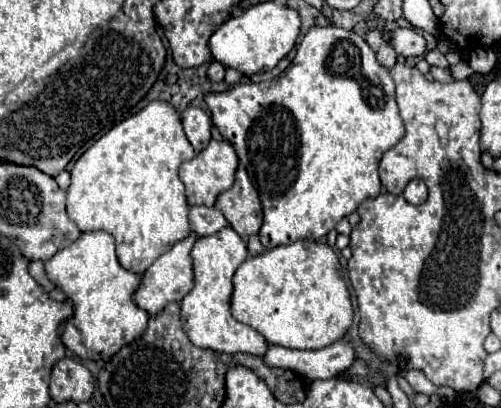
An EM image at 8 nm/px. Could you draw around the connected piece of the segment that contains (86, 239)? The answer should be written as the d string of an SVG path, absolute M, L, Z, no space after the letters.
M108 232L82 234L74 244L46 260L44 270L74 306L72 318L64 324L62 342L78 358L92 360L100 356L114 356L124 344L130 344L146 330L148 314L132 300L140 276L120 266L114 238Z

